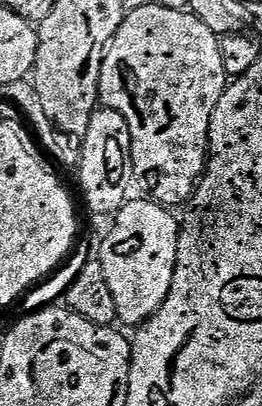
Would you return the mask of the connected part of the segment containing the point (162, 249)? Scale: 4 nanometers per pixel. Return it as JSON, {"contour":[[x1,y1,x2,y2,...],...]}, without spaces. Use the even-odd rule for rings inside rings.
{"contour":[[147,197,129,198,124,206,116,212,111,220,112,228,108,236,100,243,98,258,102,265,102,273,106,273,106,285,110,285,110,293,114,296,114,309,117,320,125,328,139,328,150,316,160,308,170,293,170,285,174,281,174,269,178,257,178,241,180,240,180,223,173,212,161,203]]}

